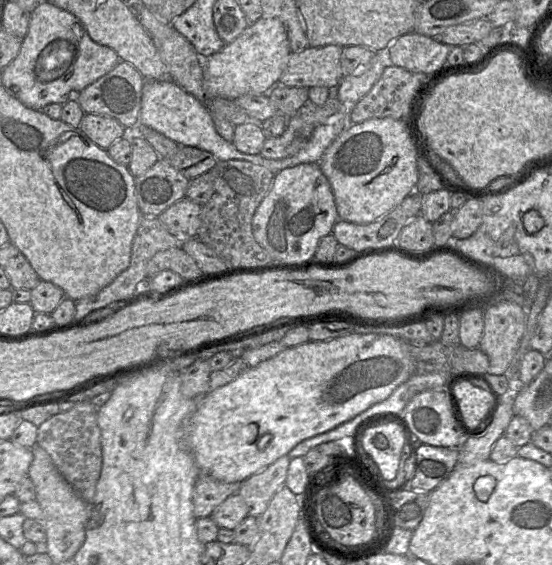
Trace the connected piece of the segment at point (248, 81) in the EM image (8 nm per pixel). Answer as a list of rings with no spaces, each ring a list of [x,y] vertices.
[[[263,18],[250,24],[232,43],[225,44],[221,51],[203,59],[203,87],[207,99],[224,98],[235,100],[246,94],[264,94],[279,83],[291,55],[287,31],[278,18]]]

